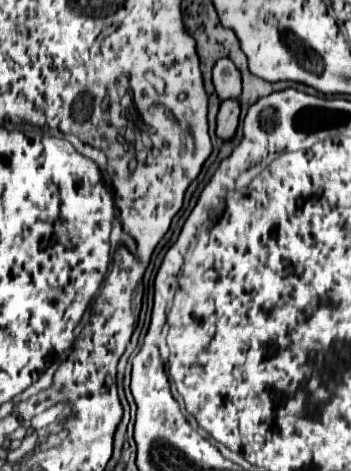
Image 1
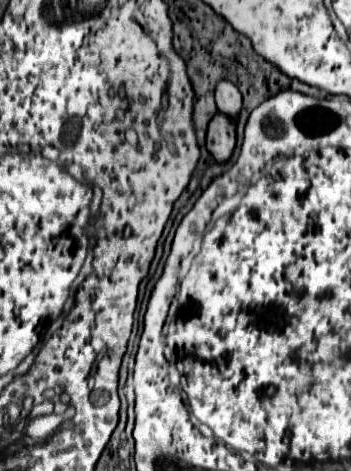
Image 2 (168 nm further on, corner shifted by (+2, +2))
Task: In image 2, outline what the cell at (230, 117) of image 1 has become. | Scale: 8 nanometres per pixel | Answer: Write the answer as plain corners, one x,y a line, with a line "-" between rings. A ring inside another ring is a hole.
217,112
209,122
207,150
213,154
217,162
225,162
231,158
233,148
235,148
235,122
229,120
227,114

